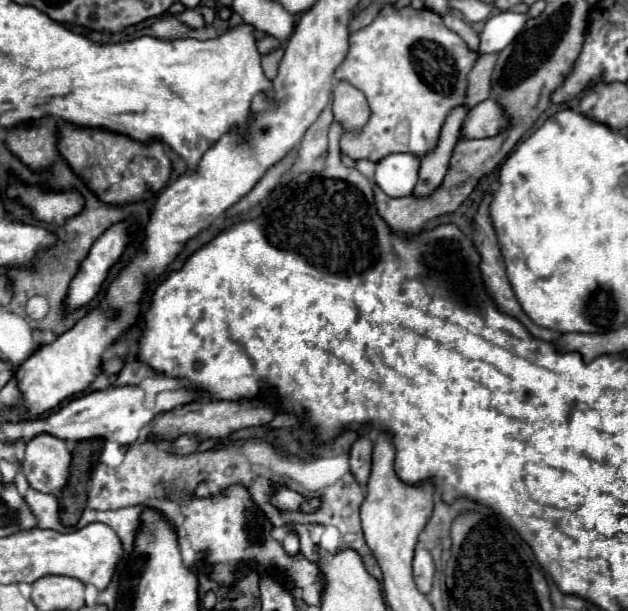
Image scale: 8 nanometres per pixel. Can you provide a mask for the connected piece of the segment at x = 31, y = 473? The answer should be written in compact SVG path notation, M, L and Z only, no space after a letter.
M38 435L26 445L22 471L32 489L58 495L68 481L72 453L64 439Z

